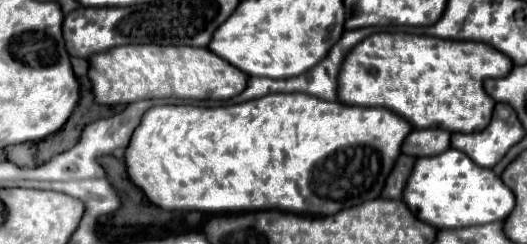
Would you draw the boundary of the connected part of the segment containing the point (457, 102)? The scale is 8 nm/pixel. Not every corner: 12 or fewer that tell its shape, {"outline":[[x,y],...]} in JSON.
{"outline":[[373,33],[347,53],[337,99],[413,129],[477,133],[487,43]]}

